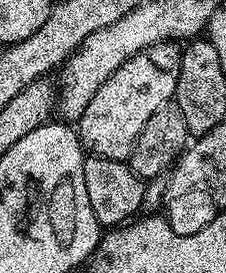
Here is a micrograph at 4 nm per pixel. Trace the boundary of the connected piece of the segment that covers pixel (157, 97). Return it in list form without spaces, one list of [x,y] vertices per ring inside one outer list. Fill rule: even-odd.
[[[175,42],[150,45],[134,53],[90,97],[90,105],[78,121],[80,146],[88,155],[97,155],[107,159],[127,161],[132,156],[134,145],[146,129],[146,121],[162,109],[162,105],[173,102],[178,73],[180,72],[181,48]]]

